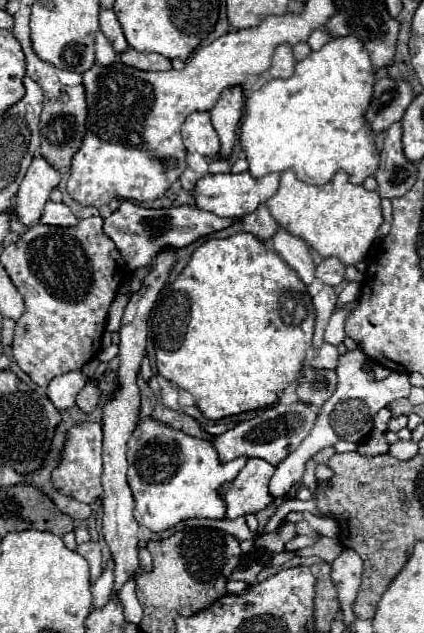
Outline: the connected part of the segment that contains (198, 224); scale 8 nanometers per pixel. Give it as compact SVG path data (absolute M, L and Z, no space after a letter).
M124 200L120 204L120 208L104 220L104 232L106 232L106 236L110 236L114 240L116 248L120 250L128 268L138 270L138 268L150 266L152 260L156 258L156 254L160 254L164 250L186 248L192 242L196 242L198 238L224 230L228 226L232 226L234 222L236 222L236 218L220 218L208 210L200 210L200 208L188 206L188 204L176 206L176 208L156 208L154 210L154 208L142 208L142 206L136 206L132 202Z

